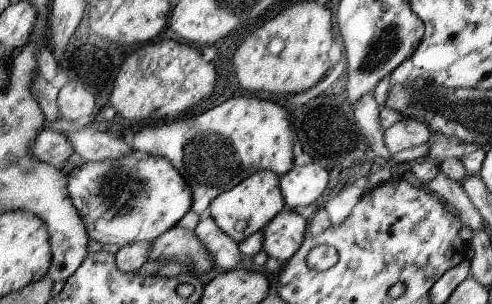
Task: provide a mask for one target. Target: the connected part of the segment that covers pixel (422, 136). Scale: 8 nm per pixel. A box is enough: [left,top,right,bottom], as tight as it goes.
[384,117,431,155]

